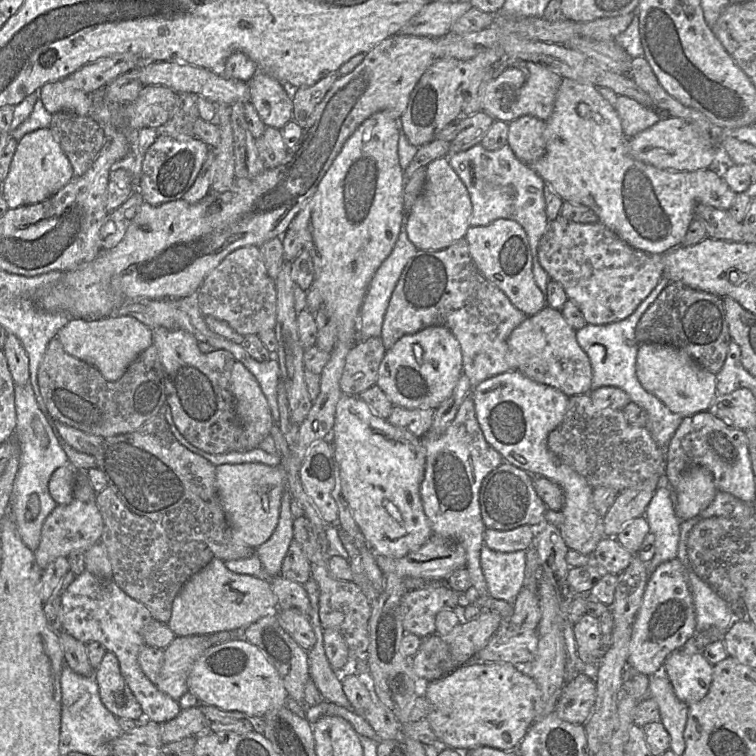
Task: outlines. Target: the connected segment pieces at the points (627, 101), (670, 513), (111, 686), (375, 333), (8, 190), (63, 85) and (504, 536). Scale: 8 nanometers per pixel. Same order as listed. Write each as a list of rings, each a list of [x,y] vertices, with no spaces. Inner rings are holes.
[[[623,95],[617,97],[616,111],[623,133],[627,138],[651,127],[661,118],[661,114],[655,109],[647,108],[636,100]]]
[[[668,487],[657,488],[645,511],[655,537],[655,554],[647,564],[649,577],[662,563],[675,559],[678,552],[681,521],[675,513]]]
[[[107,651],[94,672],[99,694],[105,707],[116,718],[137,720],[143,710],[121,674],[117,656]]]
[[[404,210],[397,241],[389,256],[375,272],[368,287],[359,315],[361,339],[381,337],[384,316],[392,293],[406,264],[417,251],[406,232],[408,214],[408,210]]]
[[[50,128],[27,133],[19,141],[7,177],[1,184],[8,208],[42,202],[74,177],[72,166]]]
[[[65,79],[45,84],[40,89],[39,97],[51,115],[65,111],[91,116],[92,97],[70,86]]]
[[[522,525],[512,530],[495,530],[486,528],[484,531],[484,544],[491,550],[503,553],[526,551],[535,545],[537,529],[532,525]]]

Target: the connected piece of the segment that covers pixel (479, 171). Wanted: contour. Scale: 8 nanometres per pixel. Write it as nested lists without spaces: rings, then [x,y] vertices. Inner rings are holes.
[[[477,144],[466,151],[449,155],[448,160],[451,167],[466,186],[471,199],[472,214],[469,225],[486,226],[500,218],[518,222],[527,234],[531,254],[537,257],[538,264],[540,264],[538,259],[538,245],[549,224],[546,216],[546,202],[544,197],[544,188],[547,183],[544,179],[529,165],[519,160],[509,144],[505,144],[495,151],[486,150],[481,144]]]

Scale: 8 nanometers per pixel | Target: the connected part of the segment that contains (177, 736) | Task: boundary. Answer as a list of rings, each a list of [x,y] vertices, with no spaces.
[[[200,706],[184,709],[177,717],[161,725],[161,738],[164,744],[177,742],[202,734],[210,724]]]

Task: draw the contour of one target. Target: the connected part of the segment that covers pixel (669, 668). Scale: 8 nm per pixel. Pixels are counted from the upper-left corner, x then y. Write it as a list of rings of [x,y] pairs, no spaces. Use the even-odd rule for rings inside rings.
[[[684,646],[672,651],[663,665],[663,672],[670,680],[676,696],[687,705],[700,701],[708,692],[714,666],[705,658],[702,650]]]

